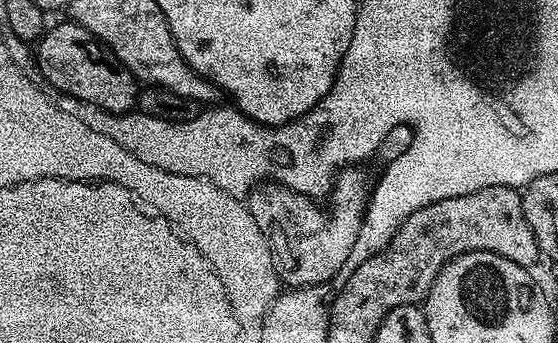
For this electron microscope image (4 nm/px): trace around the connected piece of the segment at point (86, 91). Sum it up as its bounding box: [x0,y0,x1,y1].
[35,20,139,114]

